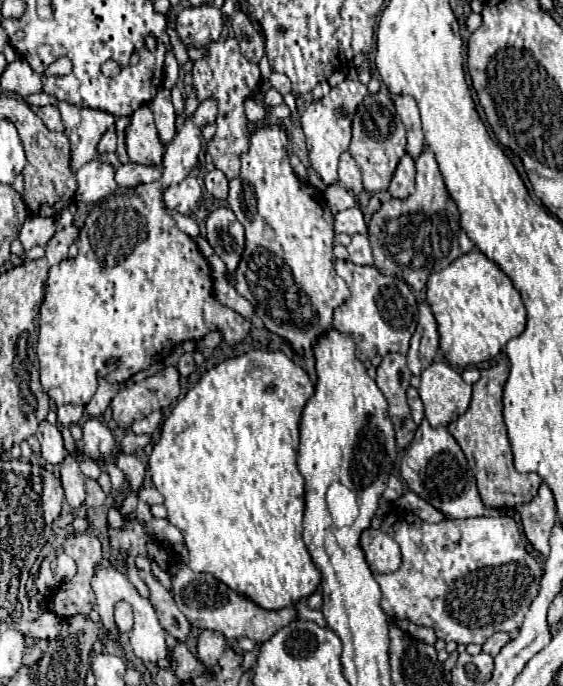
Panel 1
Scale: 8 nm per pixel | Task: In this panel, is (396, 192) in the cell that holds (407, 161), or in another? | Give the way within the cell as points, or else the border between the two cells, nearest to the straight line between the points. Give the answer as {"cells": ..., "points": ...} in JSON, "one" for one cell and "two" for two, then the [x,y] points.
{"cells":"one","points":[[408,179],[397,192]]}

